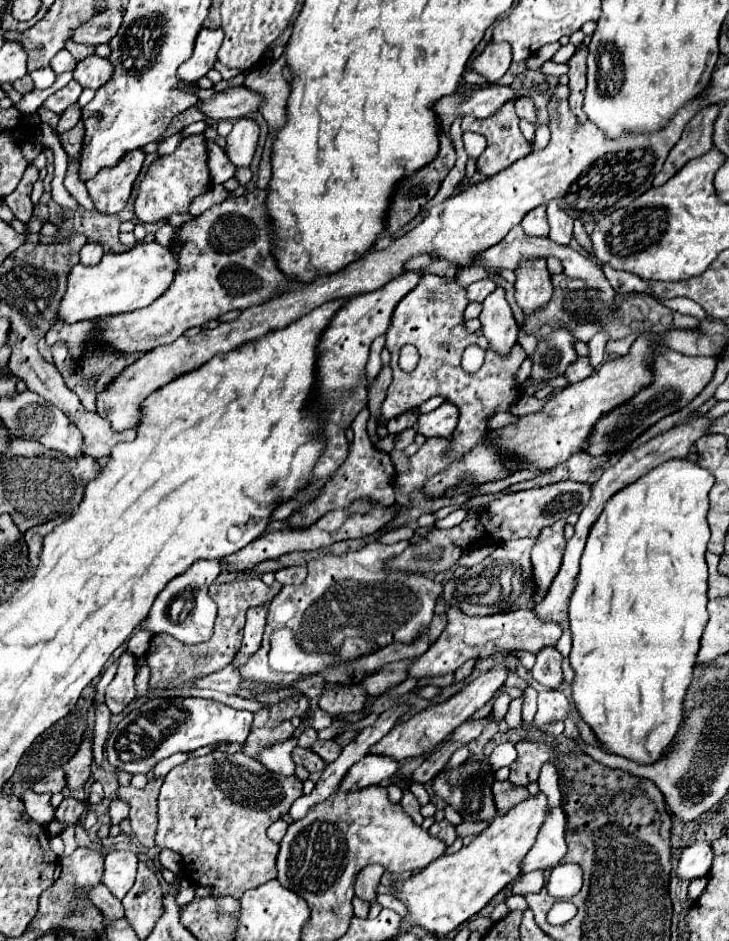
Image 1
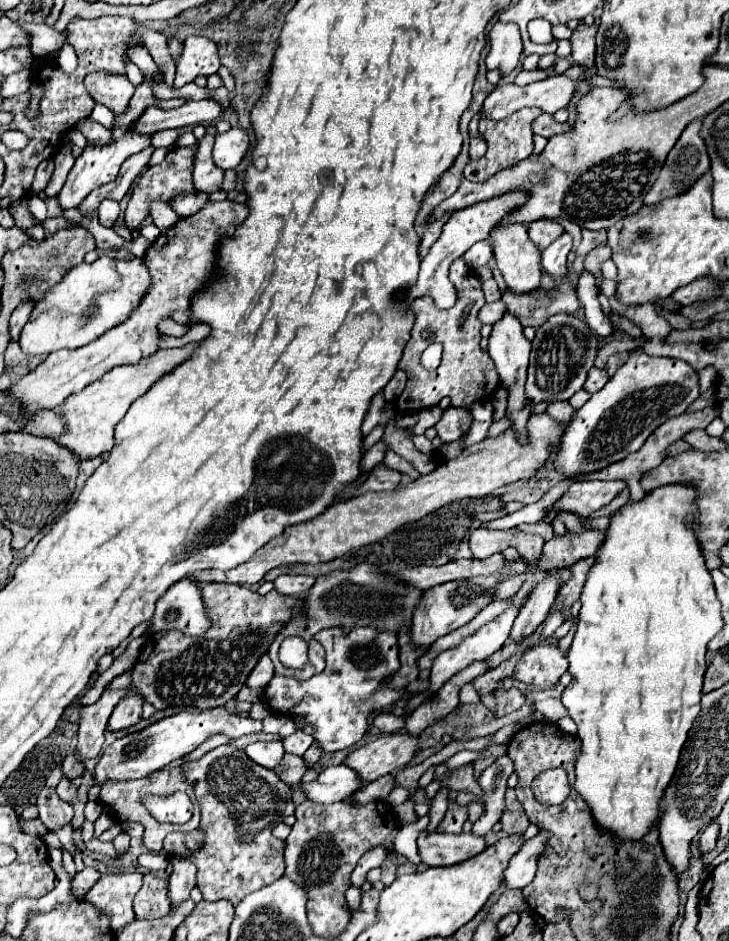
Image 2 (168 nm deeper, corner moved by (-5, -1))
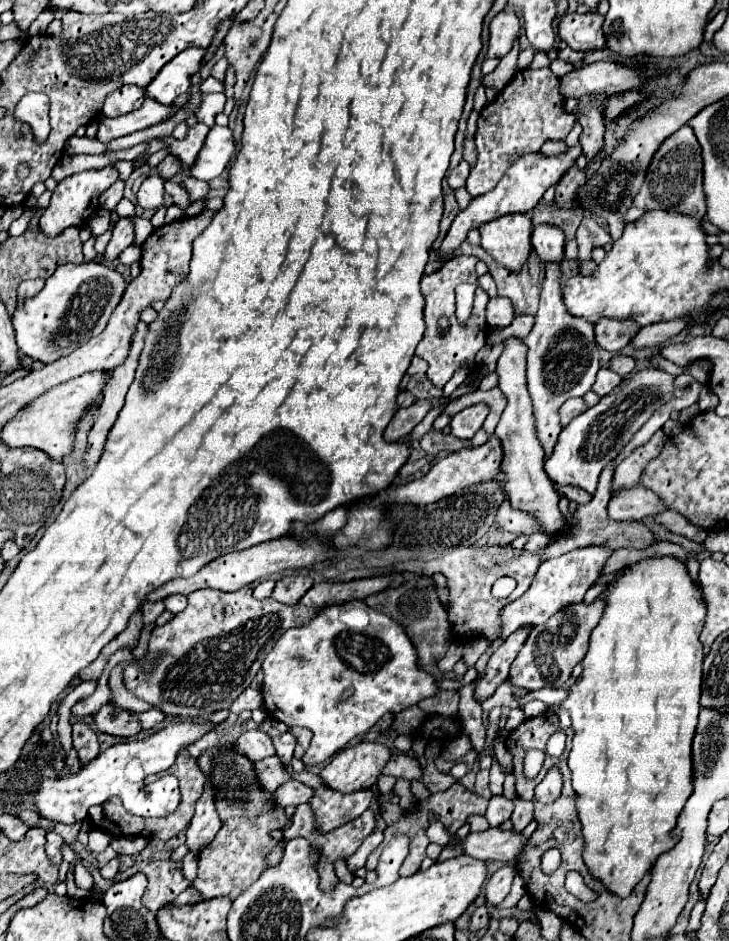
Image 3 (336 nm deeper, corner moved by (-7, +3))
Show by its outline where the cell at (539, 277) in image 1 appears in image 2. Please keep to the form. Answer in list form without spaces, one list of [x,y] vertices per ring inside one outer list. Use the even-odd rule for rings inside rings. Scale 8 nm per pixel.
[[[508,223],[490,231],[496,267],[502,271],[504,281],[516,293],[528,293],[540,285],[542,265],[540,249],[530,243],[526,227]]]

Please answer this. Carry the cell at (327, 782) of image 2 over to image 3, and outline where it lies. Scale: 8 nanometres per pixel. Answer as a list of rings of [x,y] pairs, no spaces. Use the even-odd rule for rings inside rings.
[[[288,781],[276,789],[274,805],[276,807],[288,807],[288,805],[296,807],[296,805],[308,803],[312,795],[314,795],[314,789],[308,789],[308,785],[300,781]]]

